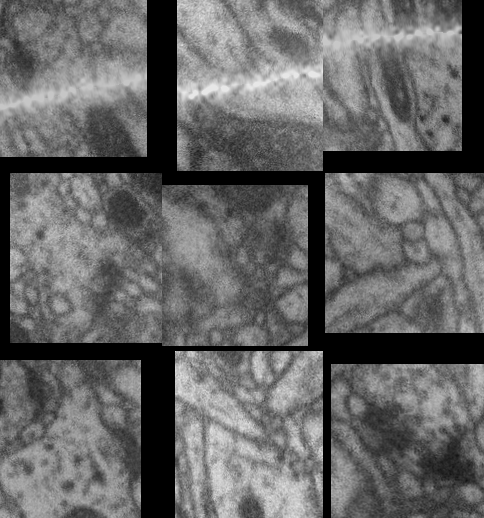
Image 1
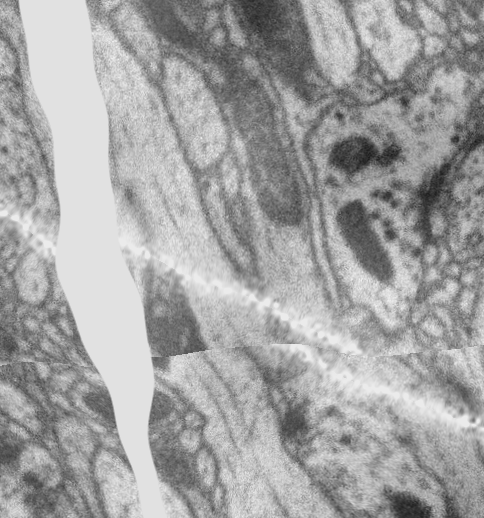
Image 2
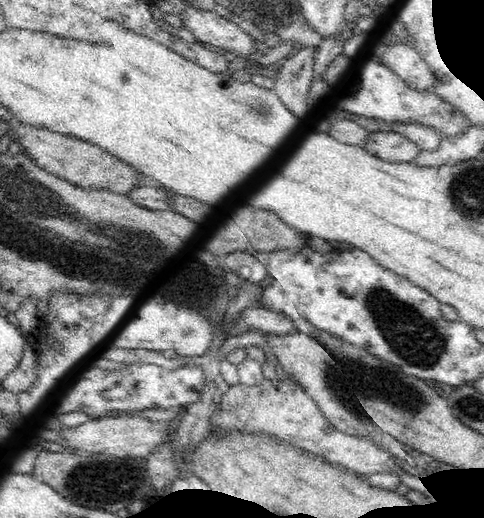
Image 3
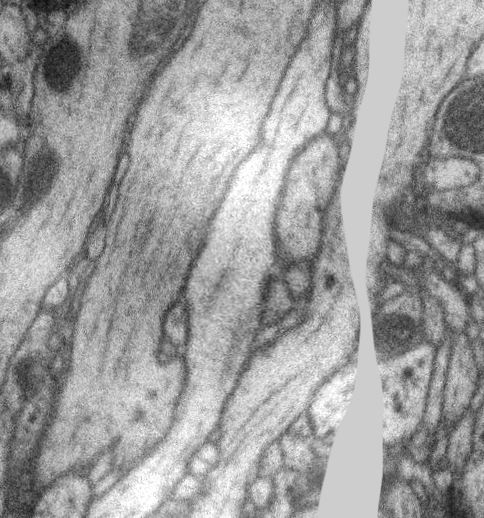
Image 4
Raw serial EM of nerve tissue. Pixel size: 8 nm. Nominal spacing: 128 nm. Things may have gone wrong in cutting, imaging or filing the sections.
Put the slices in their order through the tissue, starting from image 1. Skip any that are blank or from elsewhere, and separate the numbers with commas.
1, 2, 3, 4

